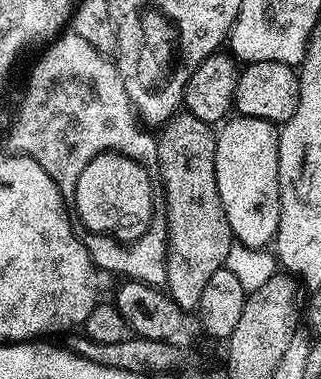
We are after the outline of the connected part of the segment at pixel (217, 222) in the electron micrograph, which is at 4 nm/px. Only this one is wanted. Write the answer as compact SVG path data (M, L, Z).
M184 110L165 121L157 136L157 167L159 177L161 176L161 188L165 191L165 228L169 231L169 253L166 256L164 253L163 256L163 288L186 314L196 313L203 298L203 290L207 290L217 271L225 267L228 251L235 247L233 231L219 198L215 174L217 137L218 133L207 122Z

